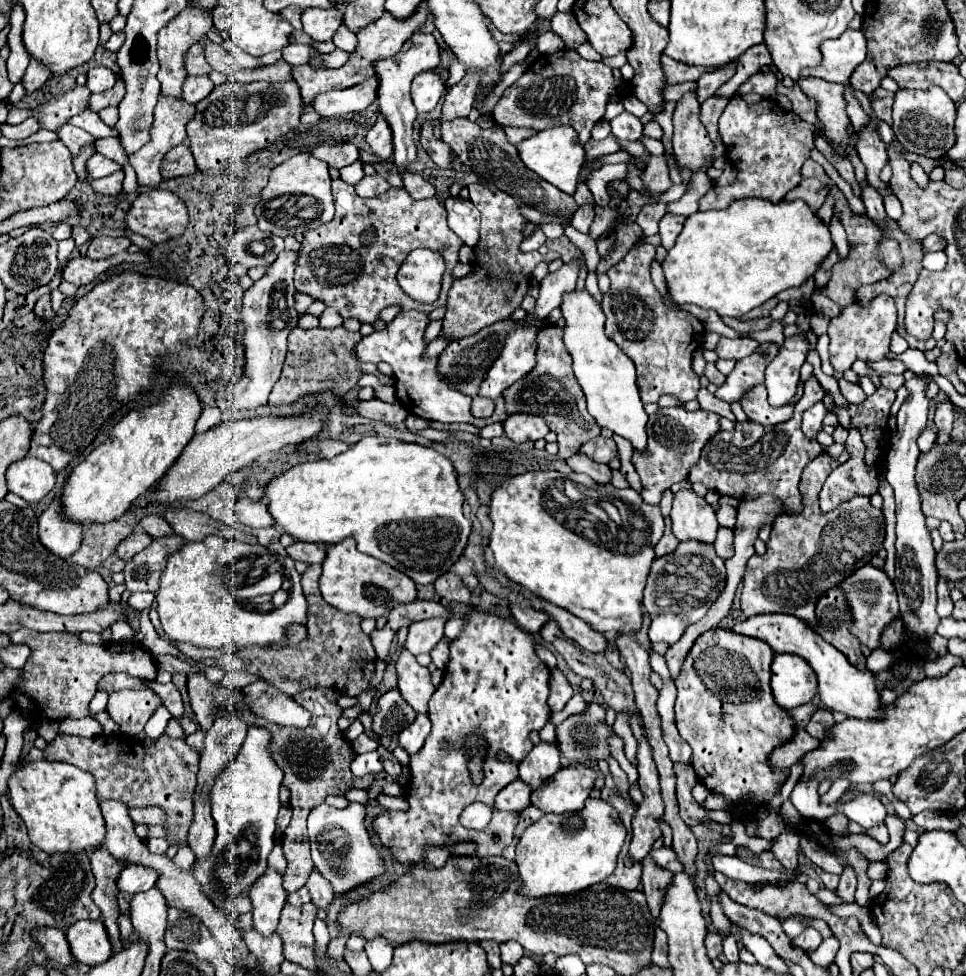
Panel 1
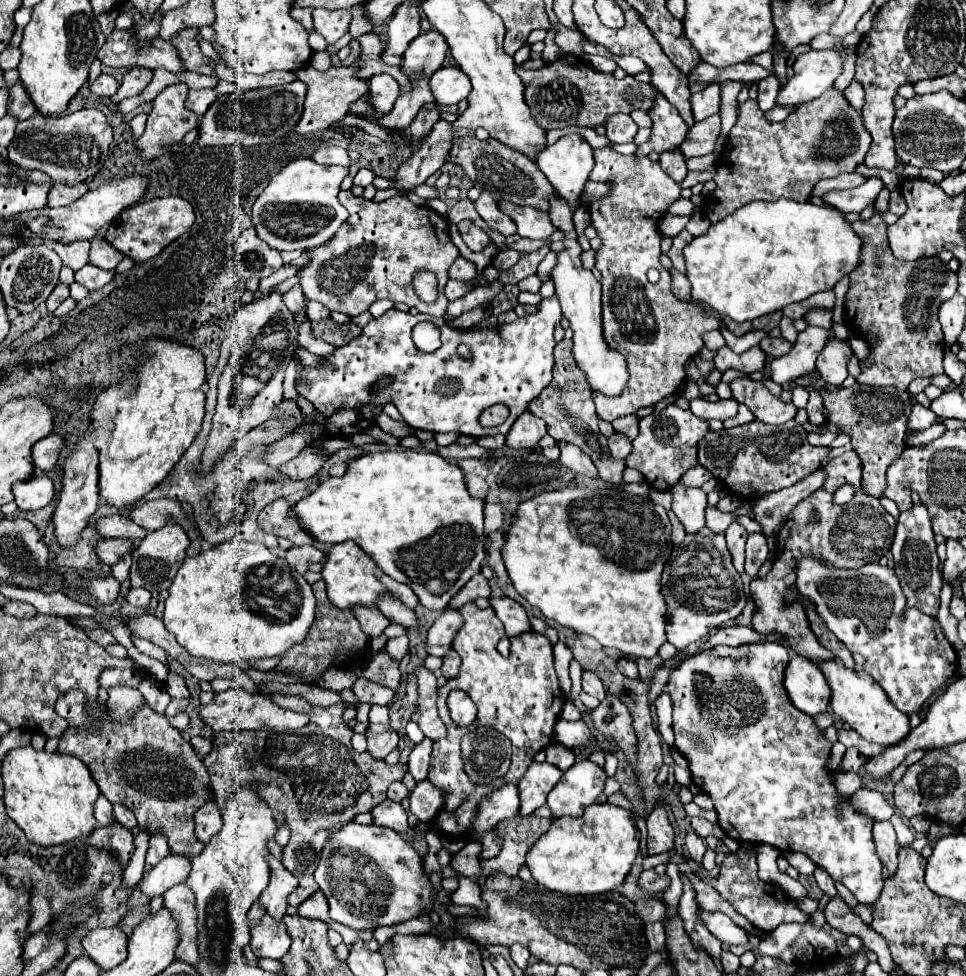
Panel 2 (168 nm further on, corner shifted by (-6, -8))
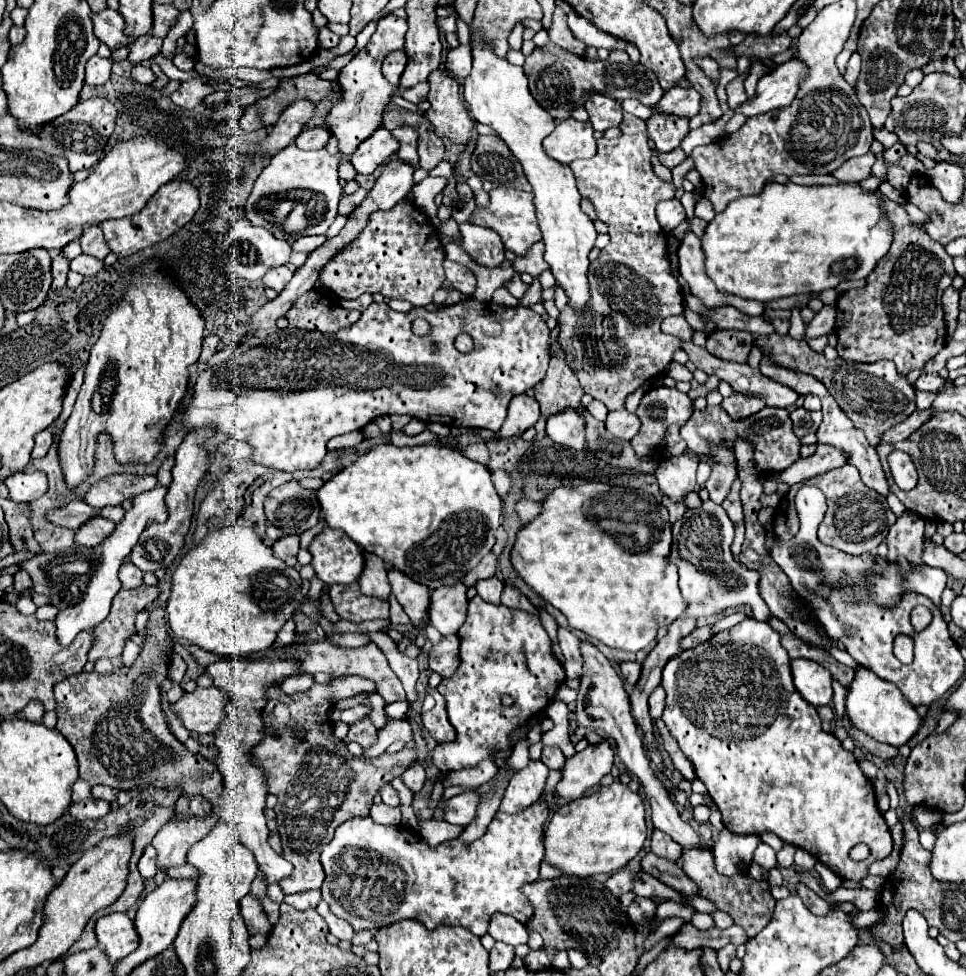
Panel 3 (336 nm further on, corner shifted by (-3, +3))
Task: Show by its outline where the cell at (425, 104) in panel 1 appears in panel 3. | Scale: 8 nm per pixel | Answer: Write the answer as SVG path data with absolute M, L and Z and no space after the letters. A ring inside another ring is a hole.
M459 45L451 49L447 53L445 69L457 79L465 79L471 71L471 45Z

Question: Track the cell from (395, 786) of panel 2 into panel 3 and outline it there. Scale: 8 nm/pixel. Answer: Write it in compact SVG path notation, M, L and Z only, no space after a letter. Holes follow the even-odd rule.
M385 785L379 791L379 795L381 795L381 799L383 799L385 805L389 805L389 807L397 807L399 805L399 795L397 795L397 791L391 785Z

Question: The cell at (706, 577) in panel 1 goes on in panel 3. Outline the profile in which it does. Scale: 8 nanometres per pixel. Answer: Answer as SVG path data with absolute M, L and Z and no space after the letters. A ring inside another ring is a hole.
M705 501L699 509L687 509L683 519L673 525L671 561L679 567L679 589L689 603L685 615L697 619L713 617L725 609L749 605L753 609L755 619L767 621L771 613L767 603L761 599L757 591L759 575L755 571L749 571L741 563L735 563L731 555L731 541L733 541L733 523L721 505L711 501ZM687 547L703 549L701 561L697 555L689 553Z

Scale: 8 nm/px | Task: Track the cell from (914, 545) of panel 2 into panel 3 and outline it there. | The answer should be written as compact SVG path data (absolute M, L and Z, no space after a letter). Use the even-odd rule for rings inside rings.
M905 511L887 533L889 559L907 557L913 563L923 563L923 543L925 543L925 521L913 511Z

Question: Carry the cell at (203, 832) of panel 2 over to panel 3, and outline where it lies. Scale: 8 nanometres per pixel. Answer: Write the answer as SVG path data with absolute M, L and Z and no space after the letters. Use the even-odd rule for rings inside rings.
M193 799L191 803L189 803L189 809L191 809L191 813L193 815L197 815L197 817L205 817L205 815L209 815L211 813L211 803L207 801L207 799Z

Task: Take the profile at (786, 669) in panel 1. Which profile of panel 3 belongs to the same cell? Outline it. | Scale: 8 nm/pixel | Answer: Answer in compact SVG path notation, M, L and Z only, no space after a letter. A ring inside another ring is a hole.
M795 659L791 661L793 669L793 681L797 691L807 699L811 705L829 705L833 699L833 689L831 689L831 673L821 667L815 661L807 659Z

